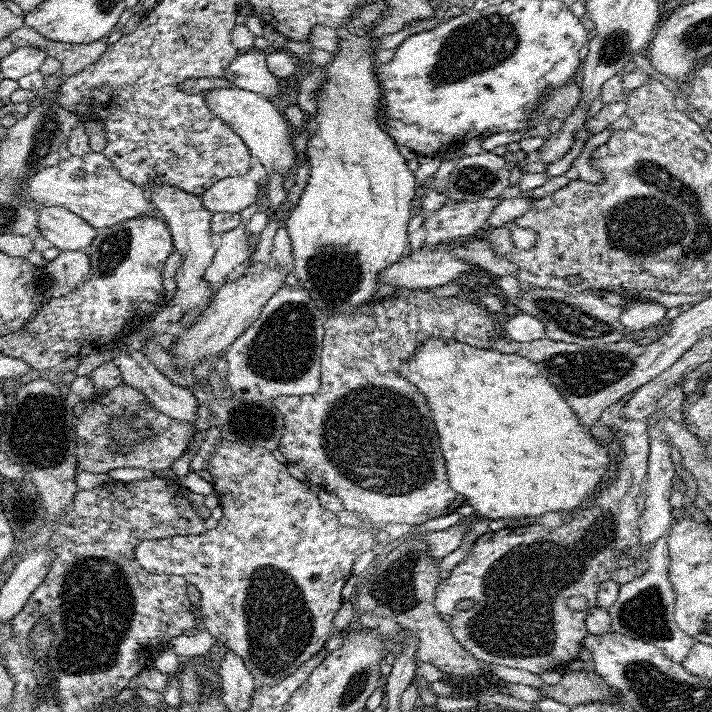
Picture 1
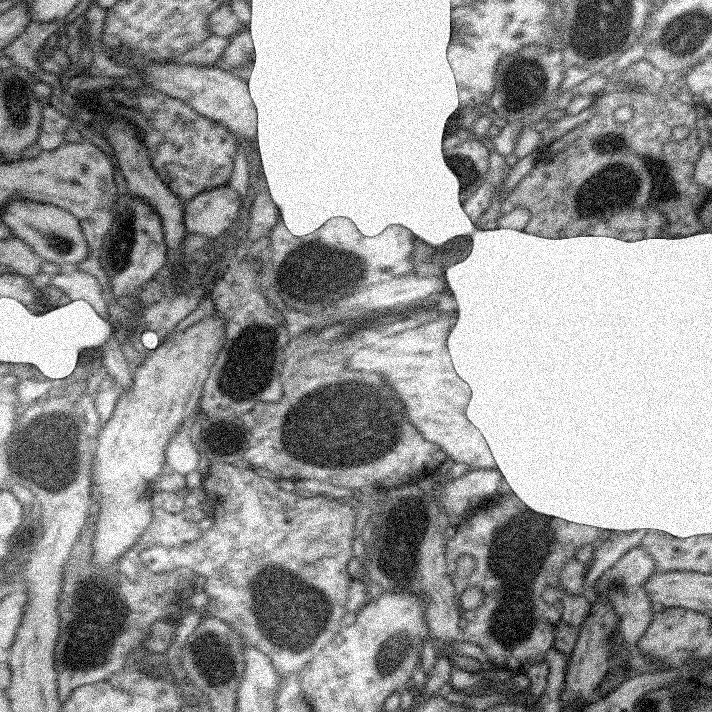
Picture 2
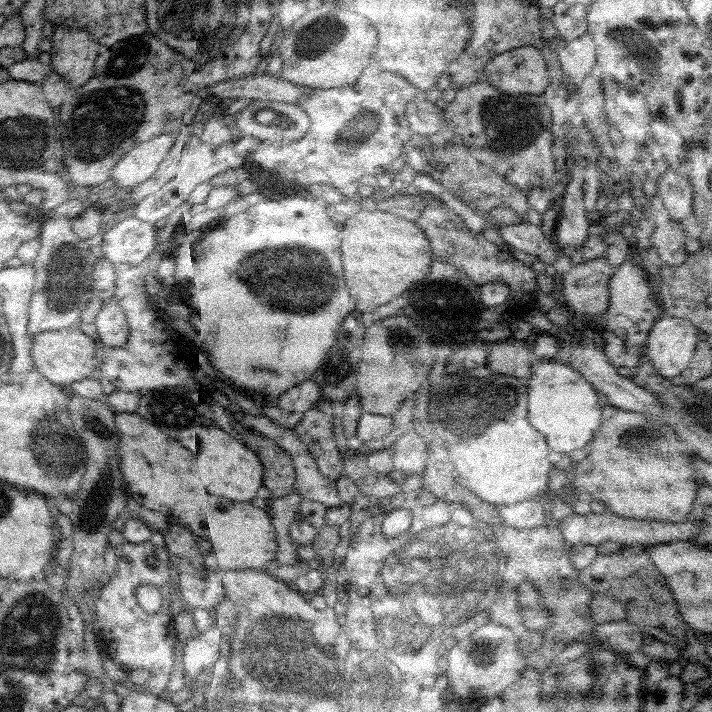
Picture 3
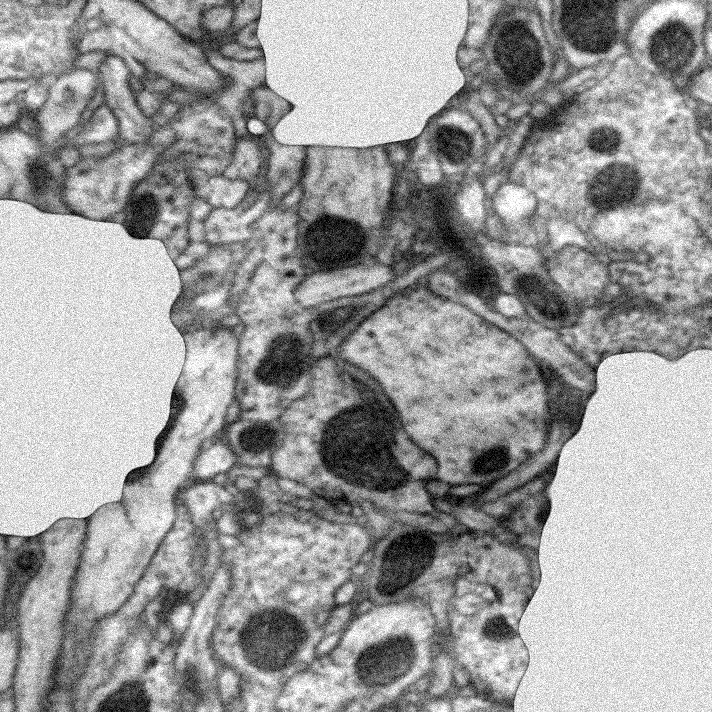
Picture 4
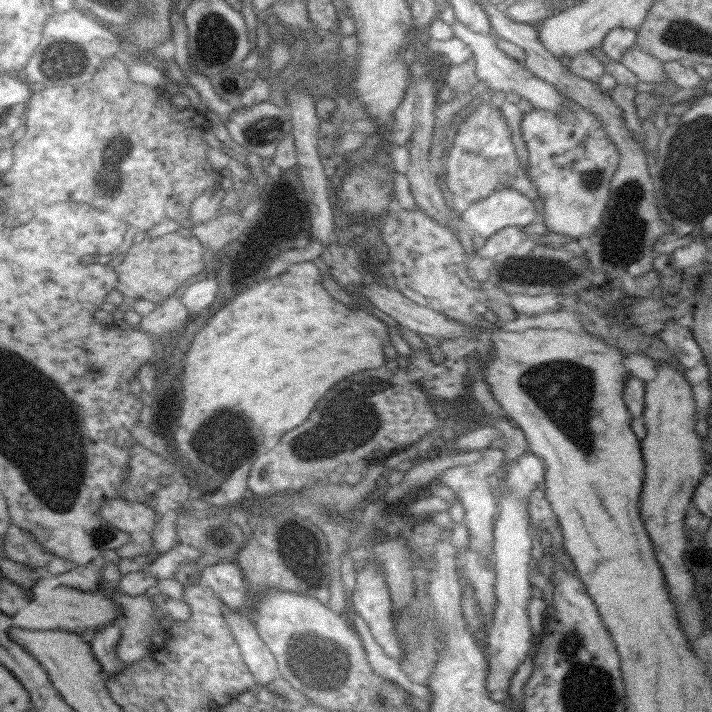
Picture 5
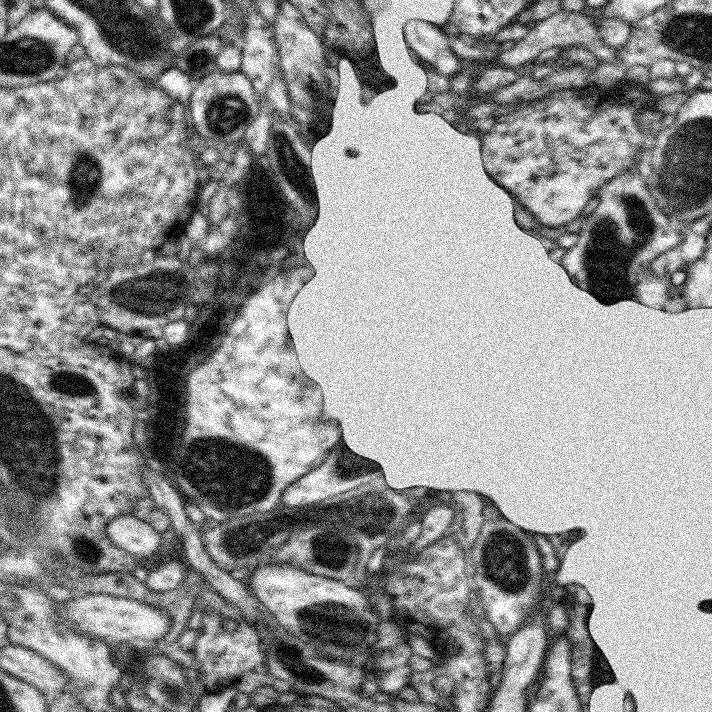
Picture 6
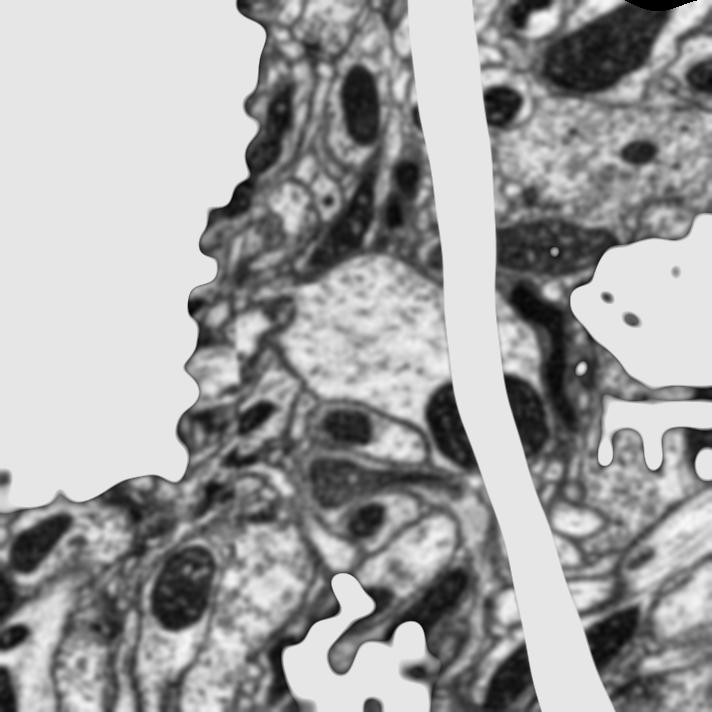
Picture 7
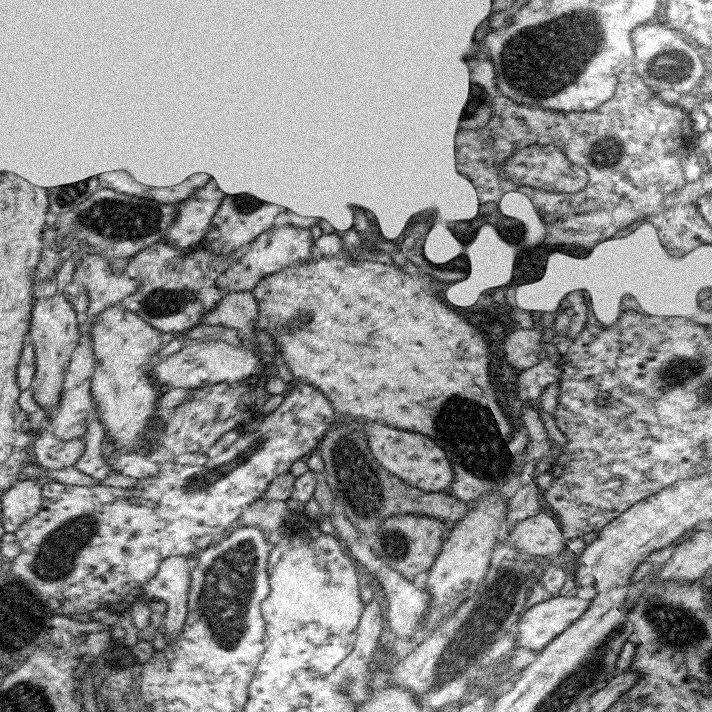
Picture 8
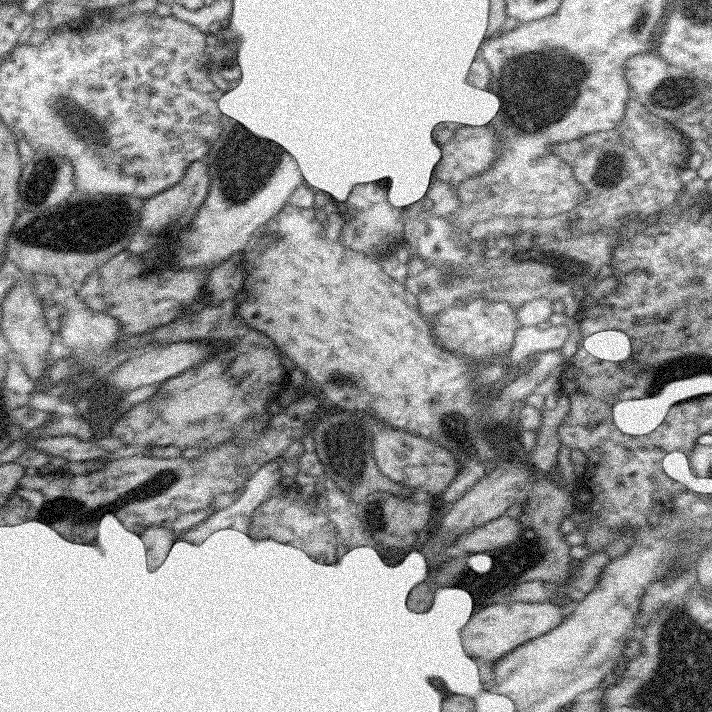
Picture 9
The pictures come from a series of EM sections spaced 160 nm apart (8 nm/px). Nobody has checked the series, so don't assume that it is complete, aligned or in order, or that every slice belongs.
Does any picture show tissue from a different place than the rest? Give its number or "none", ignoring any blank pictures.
3

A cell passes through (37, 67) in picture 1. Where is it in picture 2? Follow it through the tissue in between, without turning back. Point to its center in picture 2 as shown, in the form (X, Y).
(13, 23)

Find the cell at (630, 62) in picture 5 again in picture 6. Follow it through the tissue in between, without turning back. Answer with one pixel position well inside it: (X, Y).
(571, 29)

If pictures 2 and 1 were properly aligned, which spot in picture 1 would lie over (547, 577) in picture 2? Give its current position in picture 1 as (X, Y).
(556, 599)

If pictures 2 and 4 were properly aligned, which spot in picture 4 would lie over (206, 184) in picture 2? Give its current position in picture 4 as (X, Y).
(213, 172)

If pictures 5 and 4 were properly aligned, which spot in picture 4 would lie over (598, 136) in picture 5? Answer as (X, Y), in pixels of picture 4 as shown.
(134, 162)

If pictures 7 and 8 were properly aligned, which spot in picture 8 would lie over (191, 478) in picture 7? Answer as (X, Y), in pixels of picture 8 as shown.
(221, 467)

